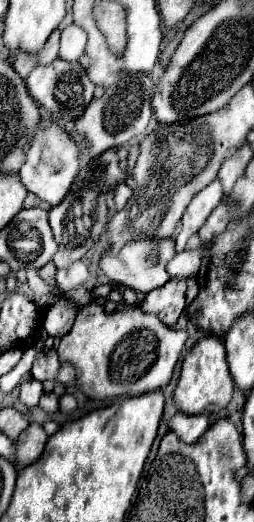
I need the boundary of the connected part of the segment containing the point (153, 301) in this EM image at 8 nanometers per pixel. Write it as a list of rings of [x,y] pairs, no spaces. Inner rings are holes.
[[[171,278],[165,286],[151,290],[145,296],[141,310],[155,314],[163,324],[173,326],[185,308],[185,290],[185,278]]]

